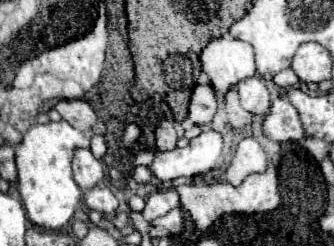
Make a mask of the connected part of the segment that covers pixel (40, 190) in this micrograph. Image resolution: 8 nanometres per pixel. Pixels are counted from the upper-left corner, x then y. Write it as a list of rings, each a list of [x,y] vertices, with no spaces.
[[[66,120],[34,124],[28,128],[22,142],[16,146],[16,166],[18,192],[32,224],[46,230],[60,230],[72,220],[78,204],[82,202],[82,190],[72,176],[72,156],[76,148],[88,146],[90,140],[82,134],[82,130],[74,128]]]

